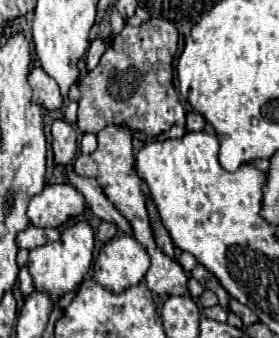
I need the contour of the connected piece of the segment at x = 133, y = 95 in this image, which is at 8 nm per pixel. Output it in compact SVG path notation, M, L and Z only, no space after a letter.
M152 19L142 23L140 27L126 25L120 35L112 39L106 53L102 55L96 69L88 71L86 77L80 79L80 101L78 101L78 129L82 133L98 133L110 123L128 125L134 131L142 131L148 137L156 137L166 133L172 125L176 125L176 111L182 107L178 101L178 93L172 85L172 59L178 47L178 31L166 19Z

